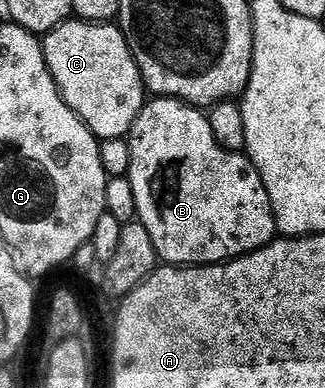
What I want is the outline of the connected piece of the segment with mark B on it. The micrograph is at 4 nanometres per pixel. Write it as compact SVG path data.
M174 97L148 100L129 134L133 199L138 224L149 231L153 247L171 267L222 265L255 253L276 240L275 216L265 183L250 157L223 149L213 135L208 114Z

